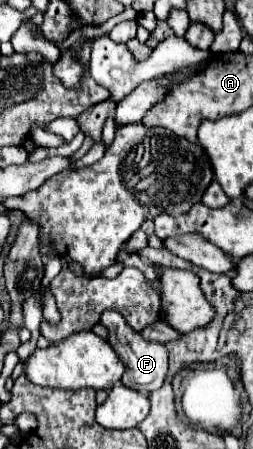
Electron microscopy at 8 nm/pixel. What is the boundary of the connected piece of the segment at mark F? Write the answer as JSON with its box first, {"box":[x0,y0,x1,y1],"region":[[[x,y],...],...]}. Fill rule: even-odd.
{"box":[100,311,168,393],"region":[[[104,311],[100,323],[104,327],[108,327],[108,331],[110,331],[108,341],[114,347],[114,351],[118,353],[118,357],[122,359],[122,363],[126,365],[126,373],[122,377],[122,383],[126,387],[142,391],[142,393],[158,391],[168,375],[168,349],[166,349],[166,345],[146,341],[140,333],[136,333],[132,327],[128,327],[126,319],[116,311]]]}

